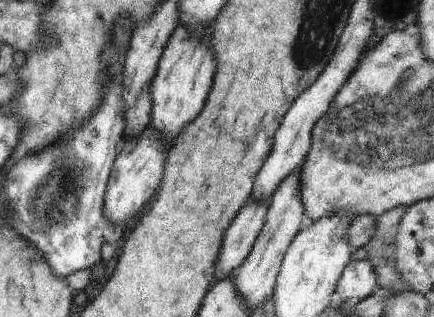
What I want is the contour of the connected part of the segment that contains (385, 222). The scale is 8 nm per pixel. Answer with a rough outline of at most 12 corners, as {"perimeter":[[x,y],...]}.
{"perimeter":[[406,206],[379,215],[365,246],[380,287],[414,291],[396,268]]}

